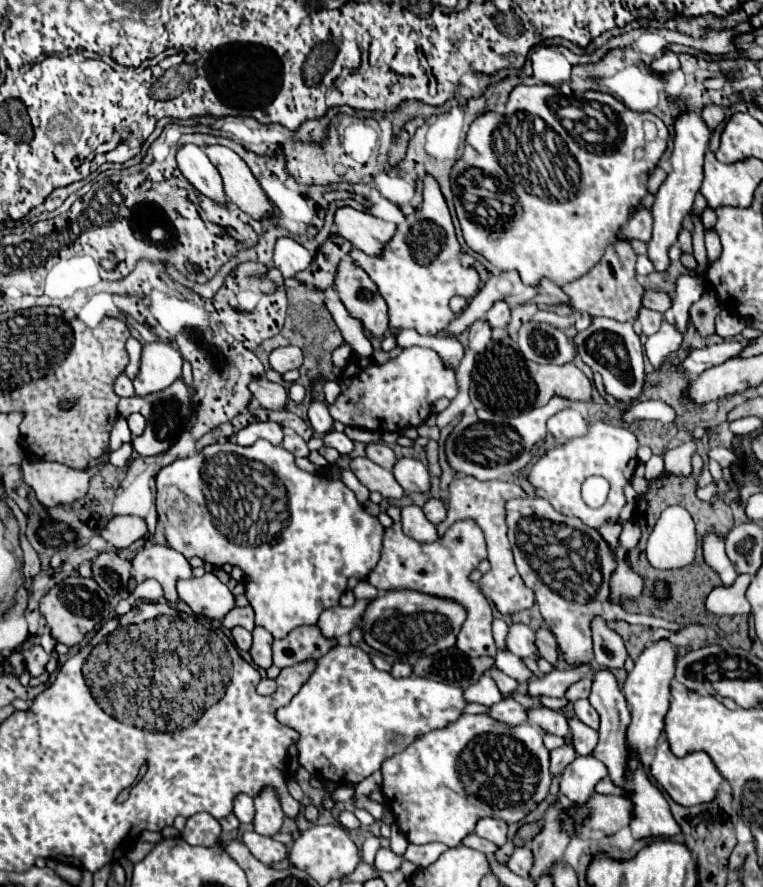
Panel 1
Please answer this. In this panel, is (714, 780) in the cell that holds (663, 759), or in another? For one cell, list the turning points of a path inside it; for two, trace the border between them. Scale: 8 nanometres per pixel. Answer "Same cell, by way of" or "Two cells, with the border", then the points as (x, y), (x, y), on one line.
Same cell, by way of (677, 765), (700, 780), (712, 774)

